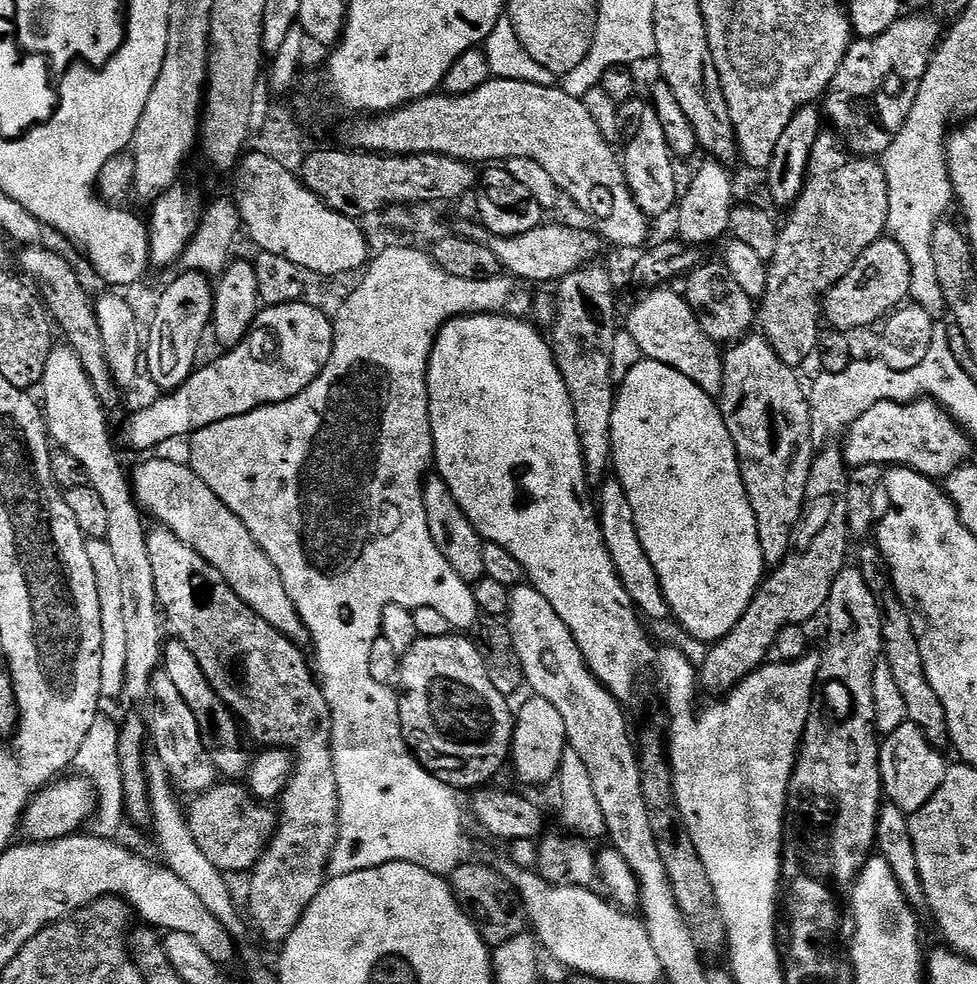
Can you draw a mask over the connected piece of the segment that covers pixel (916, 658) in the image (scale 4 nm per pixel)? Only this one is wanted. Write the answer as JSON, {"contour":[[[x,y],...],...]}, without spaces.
{"contour":[[[870,562],[861,563],[862,574],[872,590],[877,602],[880,604],[882,616],[882,645],[884,662],[891,666],[891,674],[898,685],[899,695],[906,706],[907,719],[915,724],[933,748],[942,750],[949,745],[949,730],[947,728],[946,714],[934,688],[930,686],[925,674],[925,664],[922,662],[921,651],[918,649],[917,638],[913,633],[913,626],[909,620],[907,610],[902,606],[901,600],[893,591],[887,575],[880,571],[875,572]]]}

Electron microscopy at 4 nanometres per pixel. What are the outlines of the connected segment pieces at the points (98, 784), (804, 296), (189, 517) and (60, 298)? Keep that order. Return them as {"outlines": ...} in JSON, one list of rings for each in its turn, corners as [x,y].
{"outlines":[[[[99,712],[94,723],[84,738],[78,754],[73,762],[73,769],[78,770],[79,775],[89,779],[96,790],[97,815],[92,820],[93,835],[104,840],[116,840],[119,837],[126,821],[127,805],[124,794],[121,762],[118,754],[120,740],[120,726],[108,716],[106,712]]],[[[822,132],[809,158],[804,189],[791,207],[791,216],[780,232],[775,256],[768,264],[765,292],[759,299],[757,321],[771,348],[792,369],[799,369],[817,351],[822,331],[822,298],[845,274],[872,243],[885,233],[888,212],[888,190],[881,163],[869,157],[857,157],[834,132]]],[[[152,458],[141,459],[144,461],[130,472],[131,488],[139,507],[148,516],[152,515],[157,525],[173,532],[218,570],[223,581],[263,623],[283,633],[296,646],[308,646],[311,643],[309,630],[289,598],[277,567],[258,546],[245,523],[222,503],[218,494],[214,494],[214,490],[210,490],[187,463],[148,459]]],[[[36,246],[31,249],[32,257],[25,262],[23,275],[29,281],[37,280],[40,283],[40,286],[38,285],[39,295],[42,297],[55,327],[57,329],[60,327],[68,335],[67,343],[80,356],[82,366],[89,376],[98,398],[105,409],[112,410],[120,404],[122,389],[116,384],[110,366],[107,365],[106,349],[102,342],[102,333],[99,329],[93,297],[88,297],[87,290],[80,285],[80,280],[76,277],[75,270],[68,265],[66,257],[59,256],[58,253],[42,247]]]]}

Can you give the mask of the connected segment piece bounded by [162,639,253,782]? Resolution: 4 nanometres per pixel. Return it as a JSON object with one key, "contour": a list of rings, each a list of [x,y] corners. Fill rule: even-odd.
{"contour":[[[173,639],[163,649],[162,668],[168,671],[168,680],[176,687],[175,695],[185,700],[186,706],[193,711],[194,718],[197,719],[198,726],[203,732],[204,744],[209,753],[213,756],[214,766],[221,777],[229,781],[236,782],[249,775],[249,768],[253,763],[253,757],[248,756],[244,749],[246,745],[245,737],[242,735],[242,725],[240,720],[233,715],[231,709],[220,700],[217,694],[203,673],[202,666],[194,651],[182,639]]]}

